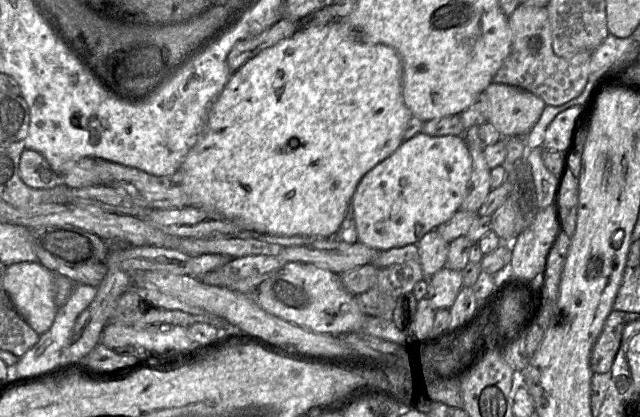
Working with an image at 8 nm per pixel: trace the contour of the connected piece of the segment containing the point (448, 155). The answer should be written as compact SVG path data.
M419 132L359 181L351 200L357 242L378 251L417 244L422 237L446 222L460 209L472 173L472 159L463 136L430 136Z

